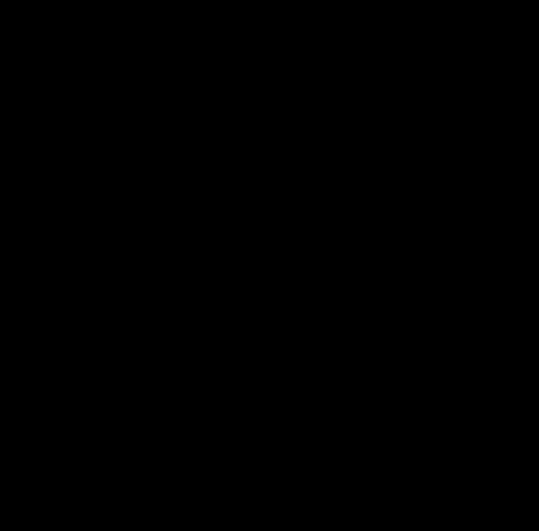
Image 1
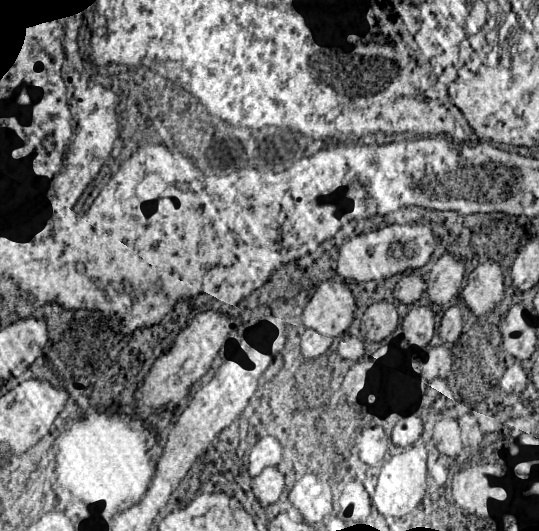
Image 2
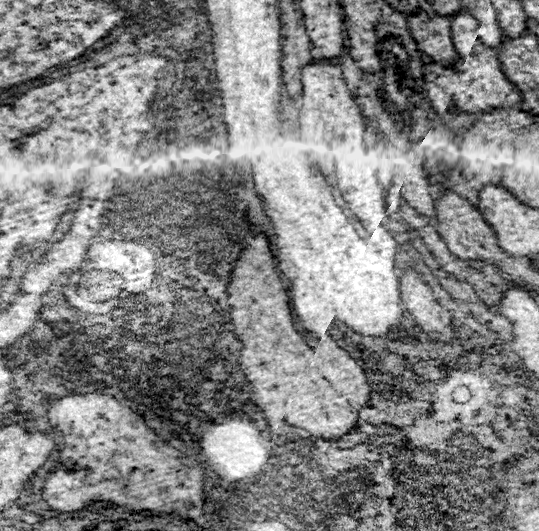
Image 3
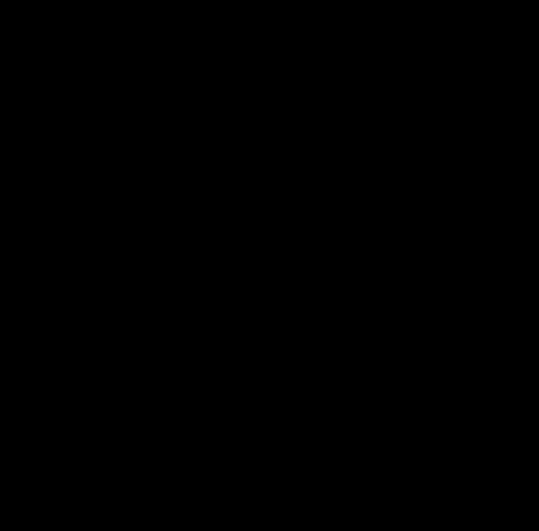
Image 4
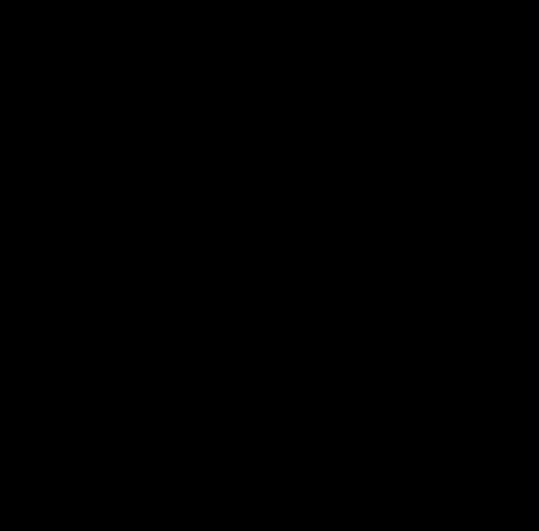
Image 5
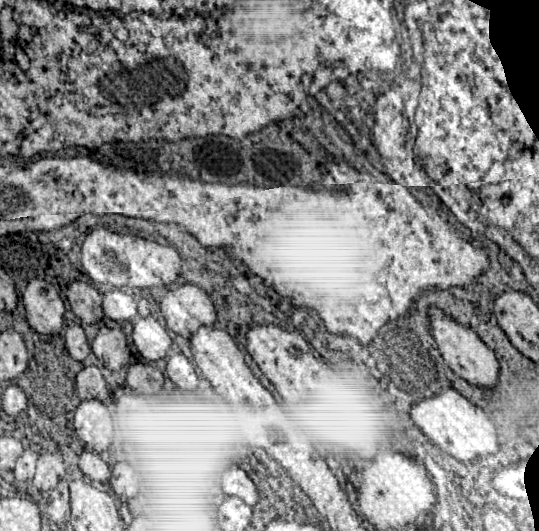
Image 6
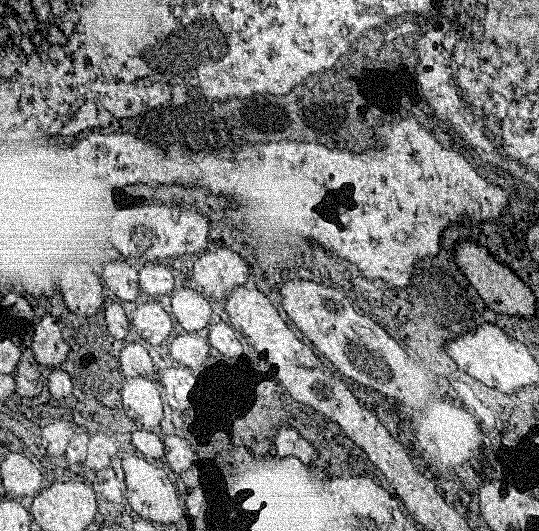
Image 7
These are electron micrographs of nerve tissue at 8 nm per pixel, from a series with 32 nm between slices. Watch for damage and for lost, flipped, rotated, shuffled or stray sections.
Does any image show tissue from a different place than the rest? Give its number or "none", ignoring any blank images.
3

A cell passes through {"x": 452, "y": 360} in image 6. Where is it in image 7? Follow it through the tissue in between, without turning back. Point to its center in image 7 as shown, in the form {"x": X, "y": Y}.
{"x": 501, "y": 290}

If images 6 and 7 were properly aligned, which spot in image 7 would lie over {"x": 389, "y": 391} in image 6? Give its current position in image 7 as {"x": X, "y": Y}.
{"x": 431, "y": 336}

